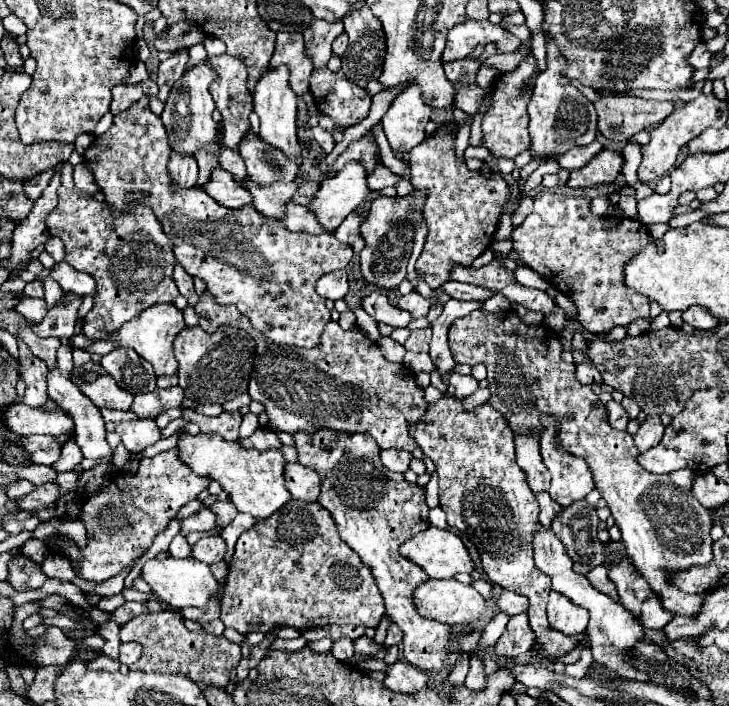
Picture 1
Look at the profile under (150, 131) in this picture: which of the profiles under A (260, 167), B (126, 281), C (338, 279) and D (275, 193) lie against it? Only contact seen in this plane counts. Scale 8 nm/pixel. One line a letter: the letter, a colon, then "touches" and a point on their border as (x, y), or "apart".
A: apart
B: touches (157, 219)
C: touches (322, 277)
D: touches (263, 214)

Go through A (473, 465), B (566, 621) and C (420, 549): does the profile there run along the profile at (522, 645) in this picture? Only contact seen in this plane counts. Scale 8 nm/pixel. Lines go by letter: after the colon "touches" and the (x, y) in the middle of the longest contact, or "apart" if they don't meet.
A: touches (531, 630)
B: apart
C: apart

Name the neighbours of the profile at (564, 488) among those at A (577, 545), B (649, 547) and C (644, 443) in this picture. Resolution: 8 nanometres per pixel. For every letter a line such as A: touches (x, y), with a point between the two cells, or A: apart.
A: touches (573, 504)
B: touches (563, 449)
C: apart

